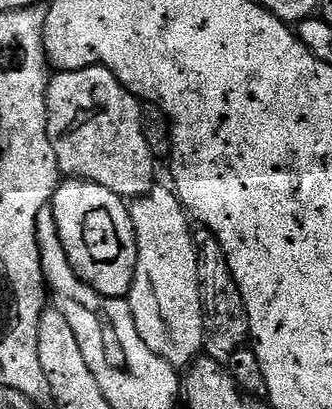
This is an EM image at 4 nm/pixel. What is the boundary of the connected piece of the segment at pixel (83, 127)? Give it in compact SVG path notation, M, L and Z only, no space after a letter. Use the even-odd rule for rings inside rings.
M83 67L77 71L61 71L48 81L48 136L61 176L86 179L97 183L125 201L138 199L151 191L156 179L157 156L146 145L144 107L141 100L124 88L105 67Z

